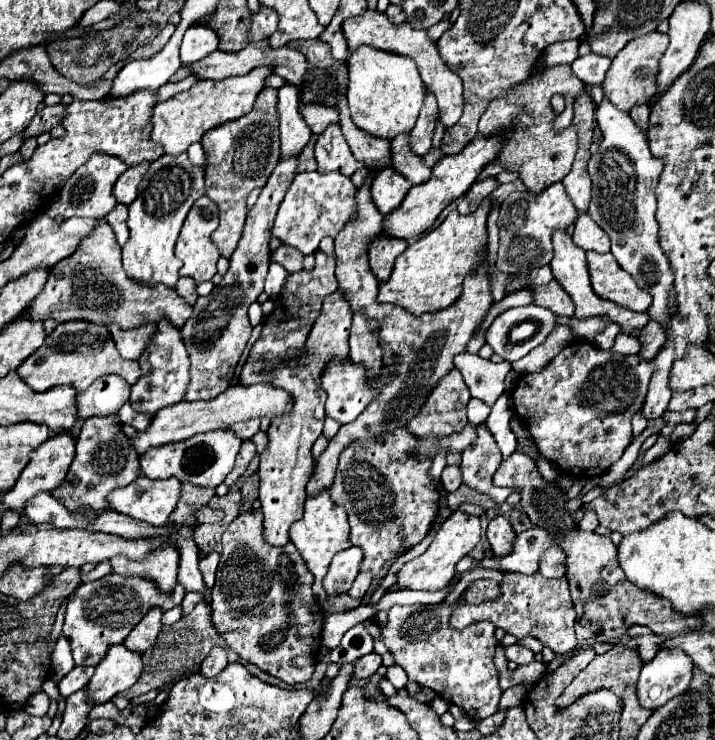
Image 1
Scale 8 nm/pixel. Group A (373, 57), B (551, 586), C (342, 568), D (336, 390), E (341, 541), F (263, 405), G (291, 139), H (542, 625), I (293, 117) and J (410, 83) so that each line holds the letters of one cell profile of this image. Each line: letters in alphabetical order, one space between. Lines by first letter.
A J
B H
C
D
E
F
G I

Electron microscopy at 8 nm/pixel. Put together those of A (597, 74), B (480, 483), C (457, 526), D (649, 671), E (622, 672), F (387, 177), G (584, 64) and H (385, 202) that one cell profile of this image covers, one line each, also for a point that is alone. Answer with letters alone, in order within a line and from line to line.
A G
B
C
D
E
F H

